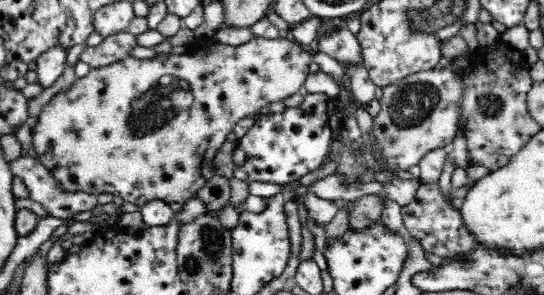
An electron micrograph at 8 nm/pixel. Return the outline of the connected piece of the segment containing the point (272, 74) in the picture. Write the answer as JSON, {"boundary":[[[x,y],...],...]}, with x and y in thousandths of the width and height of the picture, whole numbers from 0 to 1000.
{"boundary":[[[517,122],[507,129],[485,129],[485,125],[467,125],[463,136],[458,136],[454,146],[443,149],[441,156],[423,156],[417,149],[408,149],[397,132],[384,132],[379,125],[358,125],[355,139],[347,142],[344,153],[346,169],[335,183],[316,183],[316,180],[287,180],[279,197],[274,200],[256,200],[244,190],[235,186],[232,197],[226,197],[222,207],[208,210],[199,224],[189,224],[184,231],[167,231],[164,247],[158,258],[149,264],[140,264],[134,278],[134,288],[127,305],[114,305],[108,315],[103,315],[92,342],[81,356],[74,376],[72,393],[68,397],[68,410],[61,427],[59,481],[61,481],[61,508],[63,522],[68,529],[68,539],[81,559],[88,576],[96,586],[96,597],[105,610],[105,624],[112,624],[108,634],[119,651],[160,651],[162,658],[188,658],[188,654],[202,654],[208,664],[221,664],[228,681],[235,681],[239,692],[248,692],[250,698],[265,698],[270,681],[279,678],[296,678],[305,692],[316,692],[316,685],[327,685],[327,692],[338,692],[338,685],[346,685],[349,671],[360,664],[362,644],[368,644],[386,603],[390,603],[393,590],[393,529],[397,529],[397,515],[404,508],[404,498],[415,478],[415,458],[428,441],[428,427],[434,427],[436,414],[441,414],[447,400],[460,397],[471,376],[478,376],[482,366],[491,366],[500,346],[507,346],[513,339],[522,339],[522,332],[529,332],[529,325],[537,325],[540,315],[548,315],[551,305],[551,292],[555,292],[557,278],[563,271],[563,261],[570,251],[570,237],[566,224],[575,207],[572,200],[570,173],[563,173],[563,166],[555,166],[555,153],[537,132],[533,122]]]}

